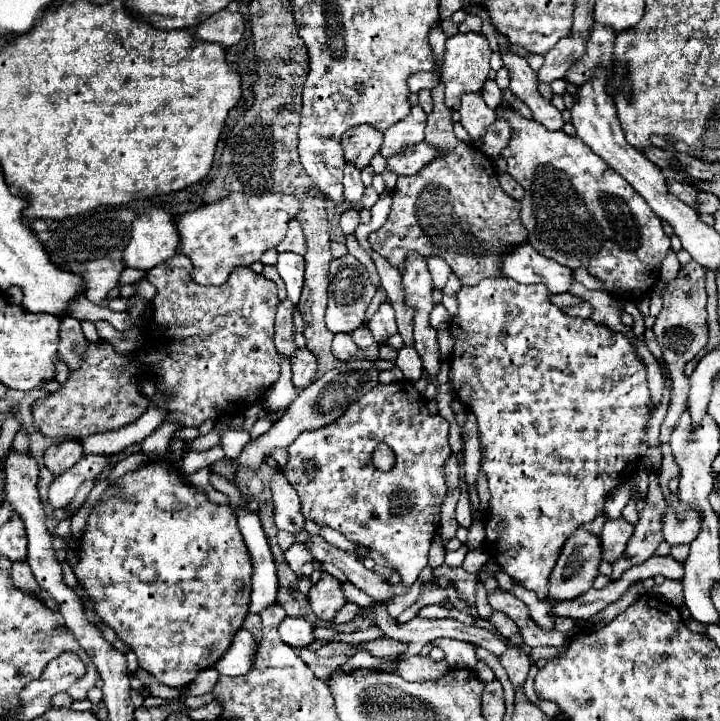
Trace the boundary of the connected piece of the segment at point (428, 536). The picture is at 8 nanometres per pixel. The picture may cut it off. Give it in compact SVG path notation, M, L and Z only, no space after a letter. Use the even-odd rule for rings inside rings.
M401 379L397 383L405 385L383 385L365 393L361 401L349 405L345 413L331 425L315 431L301 433L293 445L287 447L289 461L283 469L287 481L297 491L301 501L301 513L305 519L315 521L317 525L327 525L343 533L349 541L369 547L381 553L397 573L403 577L403 587L409 589L421 569L427 565L427 553L433 541L433 535L439 525L441 503L447 495L445 485L445 463L451 457L449 447L449 423L441 415L431 415L427 409L425 397L411 385L413 381ZM379 443L387 443L395 453L395 465L391 471L377 471L371 463L371 455Z

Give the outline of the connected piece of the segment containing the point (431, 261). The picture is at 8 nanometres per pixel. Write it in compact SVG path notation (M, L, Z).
M429 257L427 259L427 269L431 273L431 279L433 279L433 289L437 291L443 291L449 275L451 275L451 269L445 261L441 261L441 257Z

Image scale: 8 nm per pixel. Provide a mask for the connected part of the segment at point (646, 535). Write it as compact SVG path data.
M649 473L649 499L645 501L643 511L639 513L639 523L625 547L625 553L613 563L611 581L617 581L629 567L647 561L657 545L663 541L661 535L661 515L665 509L665 497L659 487L659 477Z

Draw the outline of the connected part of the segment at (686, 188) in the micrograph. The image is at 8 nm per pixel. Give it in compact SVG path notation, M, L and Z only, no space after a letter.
M669 179L667 181L667 189L669 193L673 193L675 197L679 197L683 203L695 207L697 205L697 191L689 185L689 183L681 183L681 181L675 181L675 179Z

